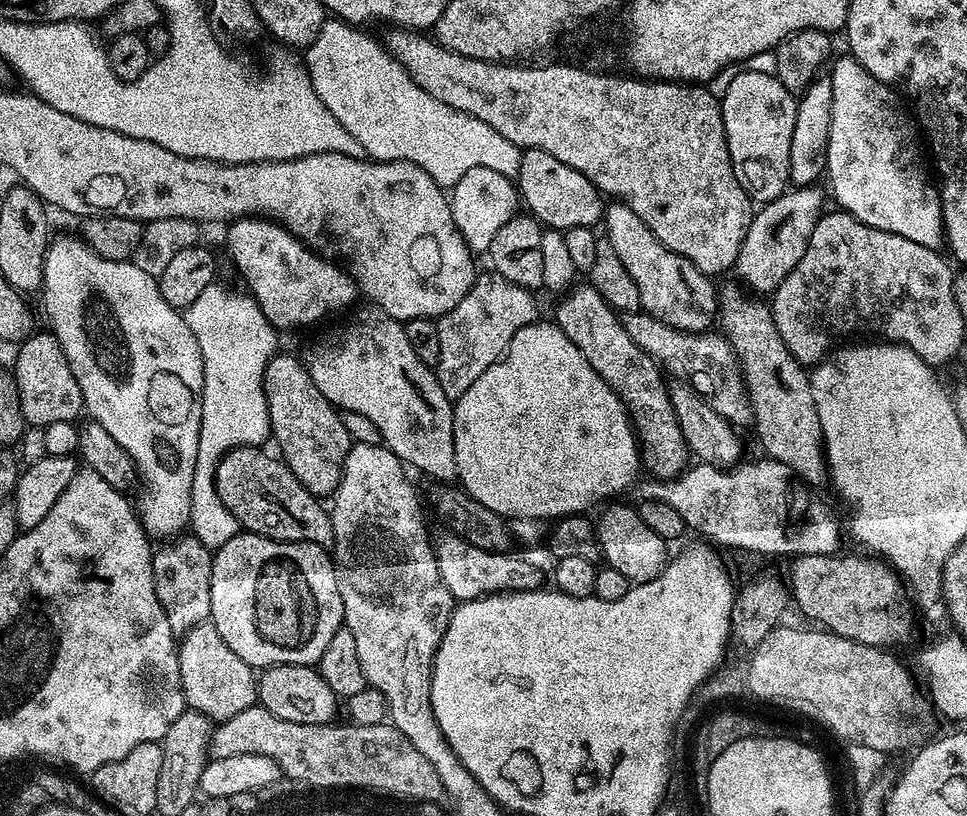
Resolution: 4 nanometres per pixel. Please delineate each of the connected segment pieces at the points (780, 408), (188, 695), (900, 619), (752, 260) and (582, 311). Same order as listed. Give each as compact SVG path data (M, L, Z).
M743 287L728 288L719 293L718 296L718 324L721 324L722 335L728 341L728 345L734 350L737 365L744 378L744 388L748 391L748 401L752 407L752 424L756 428L756 436L760 439L760 444L765 448L767 455L773 460L784 463L789 470L797 477L804 479L808 484L825 483L828 480L828 462L824 458L824 435L822 434L822 426L818 422L818 410L814 406L814 394L812 393L812 382L809 373L806 371L805 365L799 364L798 361L790 354L790 350L786 350L786 344L782 342L782 338L778 334L778 326L774 326L774 318L772 317L772 309L763 299L757 298L755 295L749 294Z
M210 622L194 626L190 631L183 633L178 644L180 653L180 677L184 690L184 703L193 712L201 712L213 722L229 720L234 714L242 714L242 710L253 707L258 700L258 676L251 664L242 662L226 642L222 642L222 634L218 634L216 627Z
M863 555L843 556L797 556L791 561L792 569L788 572L786 584L790 589L790 600L794 608L796 604L797 610L806 619L813 620L816 623L813 625L819 626L823 631L850 638L859 644L892 646L888 644L906 643L912 632L914 608L896 569L876 558L865 558Z
M818 184L798 186L780 195L770 203L761 205L753 215L751 226L736 259L735 273L745 287L760 296L775 292L778 285L798 264L809 245L814 226L824 214L825 189Z
M591 286L575 288L565 291L557 299L561 300L556 304L556 317L554 317L556 327L563 330L566 338L570 338L570 342L574 342L574 346L578 346L578 350L582 350L586 362L590 362L590 366L594 366L596 373L620 396L620 400L628 409L628 418L632 422L640 446L640 459L643 467L647 471L649 468L653 472L649 473L657 481L674 479L689 467L690 453L682 430L678 426L678 418L674 418L674 406L670 406L666 380L661 369L656 361L651 360L641 348L634 346L634 338L630 338L630 334L626 334L623 319L615 308L604 301L602 294L598 294L598 290L594 290Z

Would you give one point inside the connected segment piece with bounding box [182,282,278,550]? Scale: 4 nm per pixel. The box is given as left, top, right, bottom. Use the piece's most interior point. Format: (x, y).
(237, 341)

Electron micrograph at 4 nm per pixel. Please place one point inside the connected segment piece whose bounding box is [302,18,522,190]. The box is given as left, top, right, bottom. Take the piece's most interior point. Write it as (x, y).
(393, 118)

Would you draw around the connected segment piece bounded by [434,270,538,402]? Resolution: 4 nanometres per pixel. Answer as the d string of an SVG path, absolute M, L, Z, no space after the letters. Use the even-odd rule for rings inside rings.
M485 270L477 275L466 298L436 320L439 353L434 371L448 400L460 400L462 394L507 353L514 334L518 334L522 326L537 323L536 300L532 296L535 295L529 289L514 286L514 282L502 278L502 274Z

